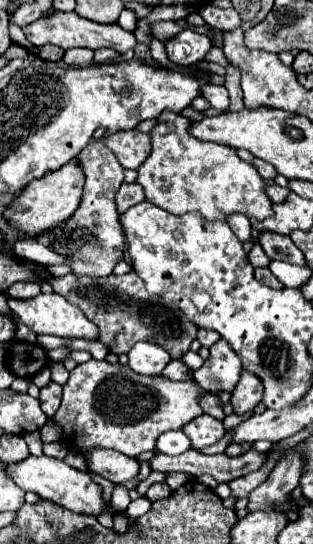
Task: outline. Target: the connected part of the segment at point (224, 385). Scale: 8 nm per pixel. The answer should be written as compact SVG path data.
M222 338L209 351L209 359L193 373L195 381L209 393L233 391L241 377L239 355Z

